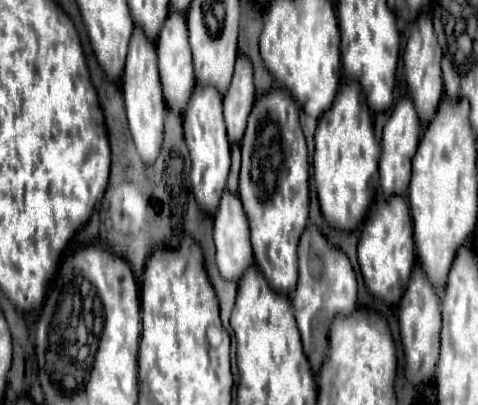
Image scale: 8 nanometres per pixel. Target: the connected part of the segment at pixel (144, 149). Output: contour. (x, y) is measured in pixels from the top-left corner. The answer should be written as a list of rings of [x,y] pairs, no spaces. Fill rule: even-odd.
[[[139,26],[135,28],[135,32],[131,36],[127,64],[125,64],[125,72],[121,78],[121,88],[123,88],[125,108],[127,108],[129,130],[131,130],[131,136],[135,140],[137,152],[145,164],[153,164],[159,150],[161,150],[161,142],[163,142],[163,116],[165,116],[167,106],[165,106],[163,90],[161,90],[155,42],[149,40]]]

